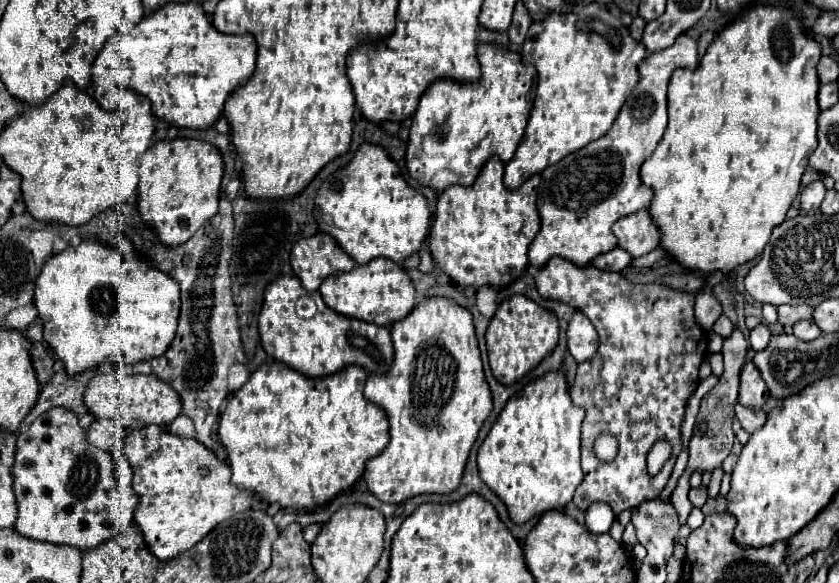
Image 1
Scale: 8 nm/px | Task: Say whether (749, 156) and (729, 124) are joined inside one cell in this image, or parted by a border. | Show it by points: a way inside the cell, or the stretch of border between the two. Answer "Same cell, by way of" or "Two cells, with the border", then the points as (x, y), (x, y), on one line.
Same cell, by way of (736, 142)

